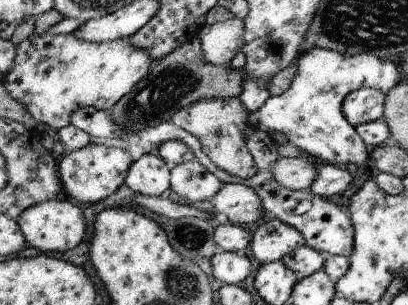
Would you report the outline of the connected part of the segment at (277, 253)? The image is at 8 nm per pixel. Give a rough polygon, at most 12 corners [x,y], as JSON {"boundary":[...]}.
{"boundary":[[280,220],[258,226],[250,242],[260,264],[303,247],[303,233]]}

